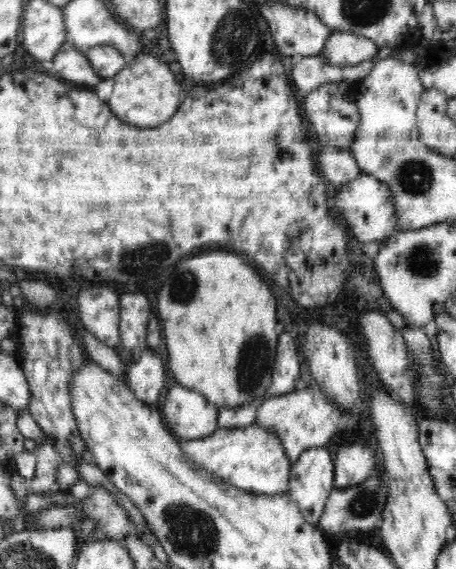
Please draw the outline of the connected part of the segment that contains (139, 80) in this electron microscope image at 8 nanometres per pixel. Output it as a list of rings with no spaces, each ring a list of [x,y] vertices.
[[[141,53],[133,59],[130,59],[128,65],[113,77],[113,81],[113,93],[110,99],[108,99],[107,105],[115,117],[119,117],[119,121],[123,124],[130,125],[131,128],[157,128],[158,125],[165,124],[166,121],[169,121],[178,112],[184,98],[182,87],[176,81],[176,77],[172,69],[170,69],[170,66],[168,66],[168,63],[152,55]]]

